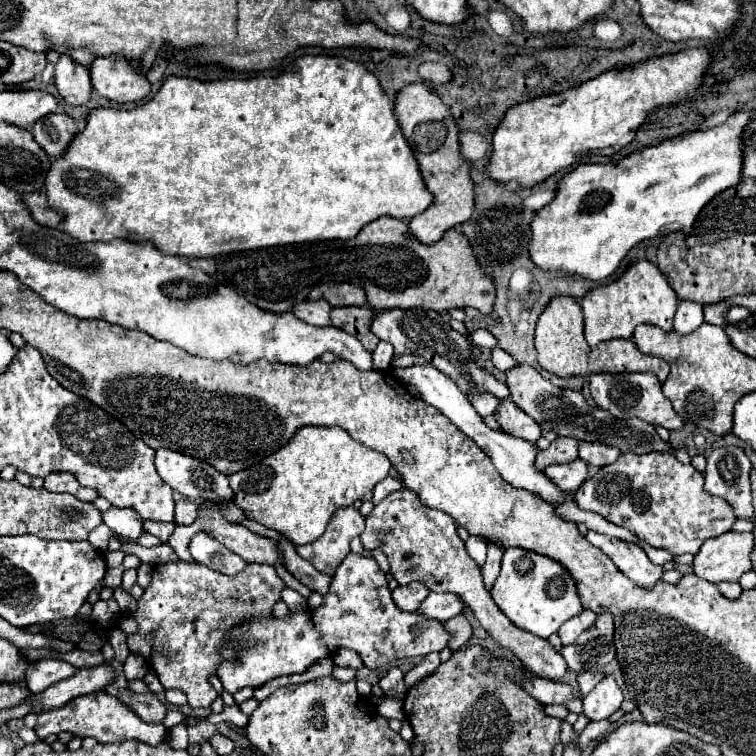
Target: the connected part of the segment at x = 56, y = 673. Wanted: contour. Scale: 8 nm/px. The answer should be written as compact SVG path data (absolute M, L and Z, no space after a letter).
M40 659L28 665L28 671L24 673L24 681L32 693L46 691L54 683L68 679L76 673L76 667L62 661L62 659Z

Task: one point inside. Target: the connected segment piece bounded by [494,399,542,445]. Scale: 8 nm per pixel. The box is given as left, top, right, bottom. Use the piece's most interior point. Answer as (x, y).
(511, 420)

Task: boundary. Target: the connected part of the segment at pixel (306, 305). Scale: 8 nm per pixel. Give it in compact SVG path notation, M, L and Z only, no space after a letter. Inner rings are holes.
M324 299L300 301L300 303L296 303L292 313L298 319L304 319L304 323L312 323L312 325L318 325L318 327L330 325L330 305Z

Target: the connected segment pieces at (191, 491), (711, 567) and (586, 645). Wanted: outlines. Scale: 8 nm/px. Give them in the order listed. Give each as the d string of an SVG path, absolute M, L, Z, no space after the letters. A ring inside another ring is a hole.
M160 449L154 455L154 465L158 475L186 499L206 499L214 501L216 497L234 499L234 493L228 485L228 477L218 473L212 465L200 463L188 455L176 451Z
M724 533L706 539L694 555L694 573L714 585L738 581L750 571L750 553L754 549L752 533Z
M610 613L598 615L592 627L578 635L576 643L562 647L560 653L572 673L604 667L614 659L614 617Z

